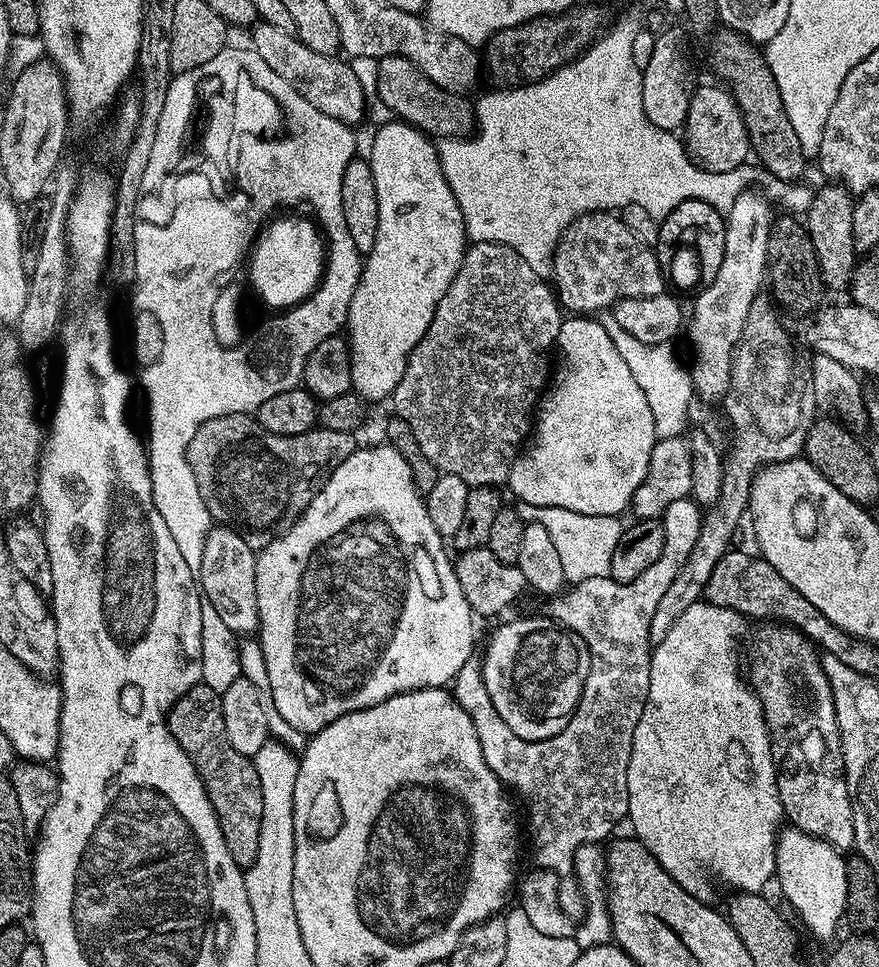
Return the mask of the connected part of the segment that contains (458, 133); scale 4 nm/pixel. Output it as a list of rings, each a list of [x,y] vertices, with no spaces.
[[[382,56],[378,61],[375,95],[403,123],[419,128],[432,138],[460,138],[473,131],[474,108],[464,101],[467,99],[463,95],[442,90],[442,86],[430,82],[430,78],[426,78],[426,74],[422,74],[422,70],[418,70],[418,66],[406,58]]]

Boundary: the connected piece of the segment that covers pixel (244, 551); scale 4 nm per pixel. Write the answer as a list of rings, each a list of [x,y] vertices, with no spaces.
[[[214,526],[208,531],[206,550],[202,550],[202,566],[198,573],[198,587],[219,617],[237,637],[243,638],[260,627],[258,594],[256,593],[257,553],[232,528]]]

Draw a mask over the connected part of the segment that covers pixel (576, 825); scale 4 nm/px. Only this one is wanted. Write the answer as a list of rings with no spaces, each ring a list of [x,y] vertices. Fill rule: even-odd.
[[[689,498],[670,502],[662,517],[666,542],[662,546],[662,558],[650,566],[638,578],[629,584],[619,584],[608,576],[599,576],[584,580],[581,584],[572,584],[567,590],[547,601],[547,615],[562,628],[576,632],[586,642],[590,654],[590,670],[586,674],[586,682],[582,690],[580,705],[570,722],[554,738],[545,740],[523,740],[498,718],[498,710],[494,710],[494,702],[490,702],[490,694],[486,694],[486,682],[480,672],[481,661],[473,658],[467,660],[458,670],[450,691],[455,696],[458,706],[470,714],[470,722],[474,722],[474,730],[478,730],[478,742],[482,746],[482,758],[486,758],[486,766],[494,770],[494,774],[502,774],[501,784],[520,793],[530,790],[528,811],[528,832],[532,835],[532,852],[541,869],[560,874],[563,868],[571,869],[575,851],[584,844],[597,844],[607,841],[613,835],[616,823],[628,814],[628,791],[626,790],[626,770],[630,766],[630,750],[634,742],[634,730],[638,726],[638,718],[642,718],[644,707],[648,701],[650,690],[650,662],[654,645],[649,641],[650,622],[653,621],[654,610],[661,601],[662,594],[669,589],[674,578],[686,564],[691,550],[698,540],[699,530],[703,525],[701,505]]]

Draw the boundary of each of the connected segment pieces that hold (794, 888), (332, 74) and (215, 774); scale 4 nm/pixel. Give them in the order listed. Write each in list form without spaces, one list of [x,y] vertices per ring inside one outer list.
[[[788,826],[776,837],[775,879],[780,880],[780,888],[789,906],[800,915],[801,922],[818,939],[830,939],[846,916],[844,907],[848,887],[845,857],[826,841],[814,838],[800,828]]]
[[[260,22],[251,32],[251,47],[262,58],[262,62],[266,62],[266,66],[270,66],[270,70],[278,74],[278,78],[282,78],[285,84],[298,90],[302,98],[306,98],[315,108],[322,110],[322,114],[341,120],[349,126],[356,126],[360,119],[365,119],[366,90],[359,85],[348,62],[342,62],[336,56],[318,54],[318,50],[310,50],[310,46],[303,44],[286,28]]]
[[[203,682],[194,685],[169,710],[168,729],[202,778],[210,806],[214,806],[222,838],[226,838],[226,846],[234,862],[241,870],[247,870],[258,854],[262,830],[262,788],[258,782],[258,770],[251,759],[238,754],[238,750],[230,746],[230,738],[226,738],[220,698],[221,693]]]

